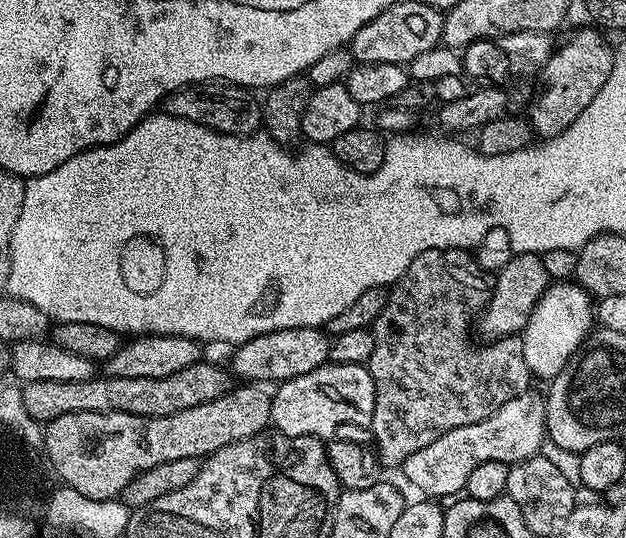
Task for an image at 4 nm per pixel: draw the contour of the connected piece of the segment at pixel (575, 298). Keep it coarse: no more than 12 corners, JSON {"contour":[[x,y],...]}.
{"contour":[[574,281],[552,282],[521,332],[525,365],[555,379],[597,311]]}

